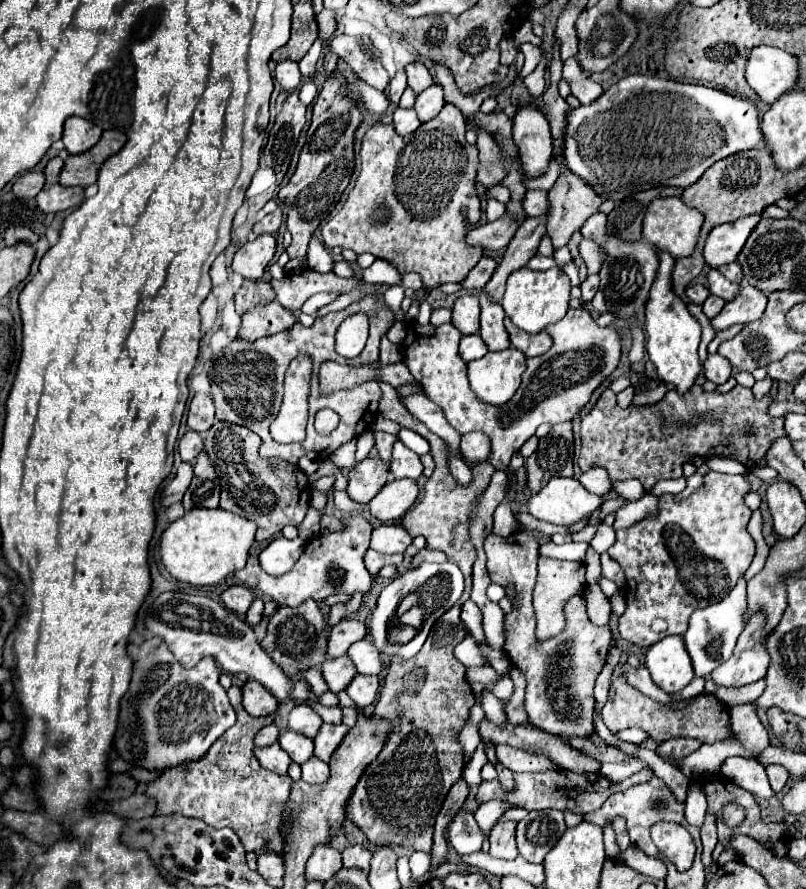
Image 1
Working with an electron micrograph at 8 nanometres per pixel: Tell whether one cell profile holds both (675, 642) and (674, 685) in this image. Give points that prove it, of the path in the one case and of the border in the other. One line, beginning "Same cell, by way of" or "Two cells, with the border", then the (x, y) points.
Same cell, by way of (670, 665)

